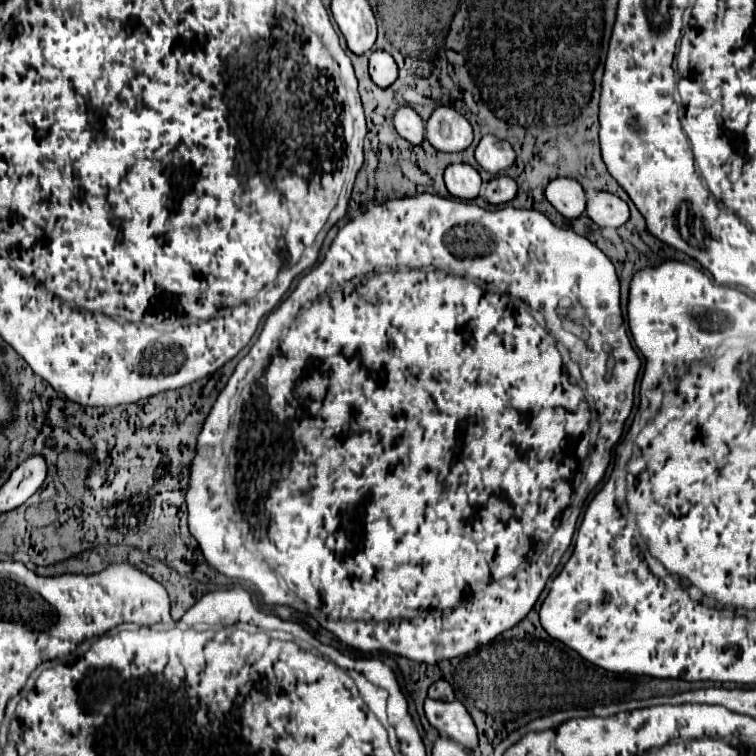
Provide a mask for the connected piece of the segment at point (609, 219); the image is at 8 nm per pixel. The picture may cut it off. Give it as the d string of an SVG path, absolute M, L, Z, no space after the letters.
M596 192L588 200L586 214L602 228L606 228L606 226L620 228L630 218L628 204L624 200L620 200L616 194L608 194L608 192Z

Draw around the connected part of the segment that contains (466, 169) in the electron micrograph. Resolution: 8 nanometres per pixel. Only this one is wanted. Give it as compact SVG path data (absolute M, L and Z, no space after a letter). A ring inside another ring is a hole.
M452 164L444 172L446 188L452 196L462 200L474 200L480 194L480 174L468 164Z

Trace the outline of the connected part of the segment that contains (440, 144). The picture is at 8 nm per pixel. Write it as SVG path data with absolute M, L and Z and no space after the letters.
M440 106L426 122L426 138L440 152L462 152L472 144L470 122L454 108Z

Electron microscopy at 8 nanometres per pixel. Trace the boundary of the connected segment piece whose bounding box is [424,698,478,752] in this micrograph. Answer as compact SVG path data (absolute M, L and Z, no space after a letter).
M428 698L424 704L424 712L428 722L450 740L456 740L460 746L464 746L468 752L476 750L478 746L478 730L474 726L474 720L470 718L468 710L462 702L442 702Z

